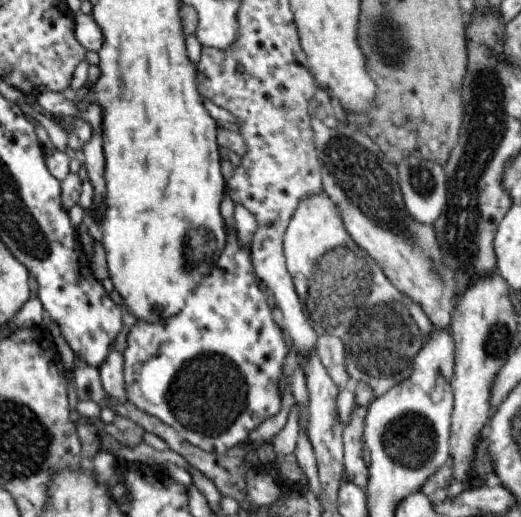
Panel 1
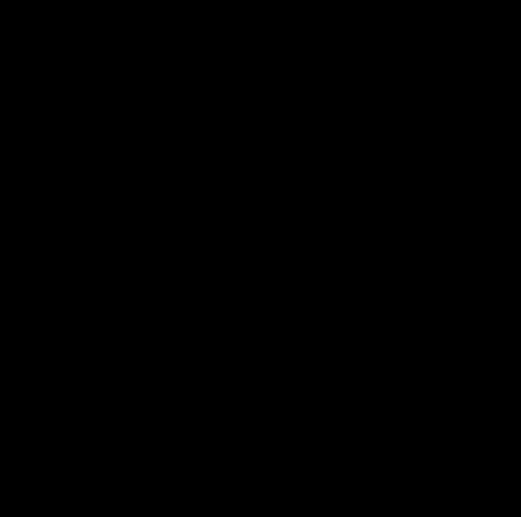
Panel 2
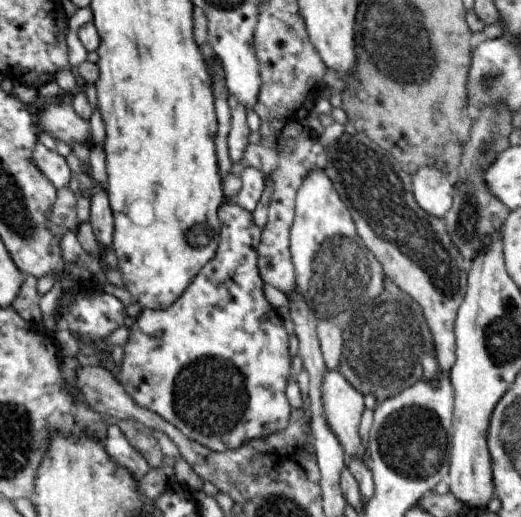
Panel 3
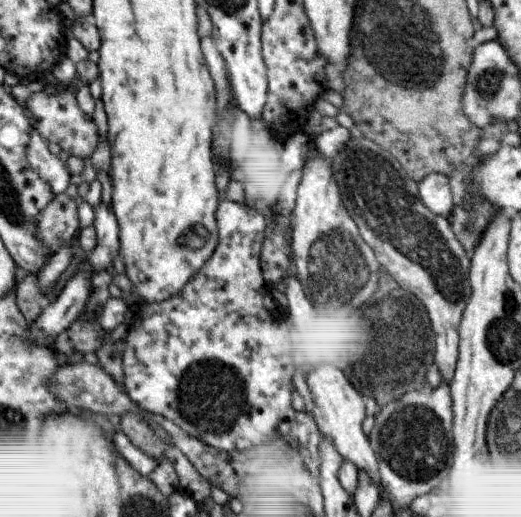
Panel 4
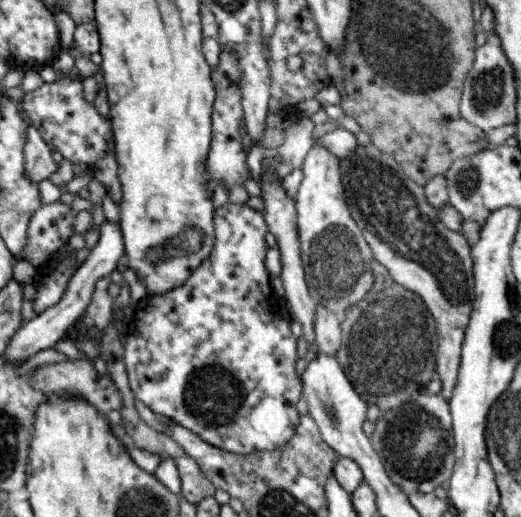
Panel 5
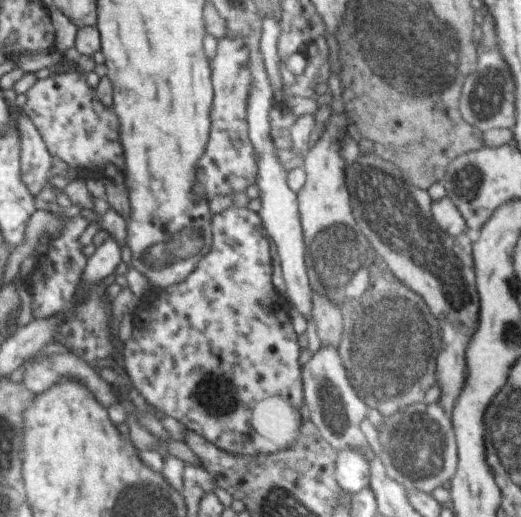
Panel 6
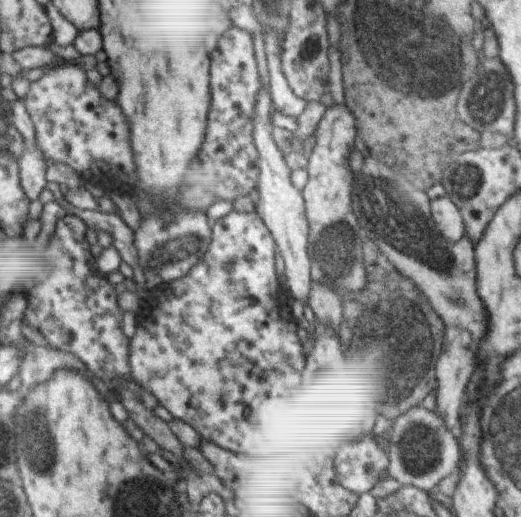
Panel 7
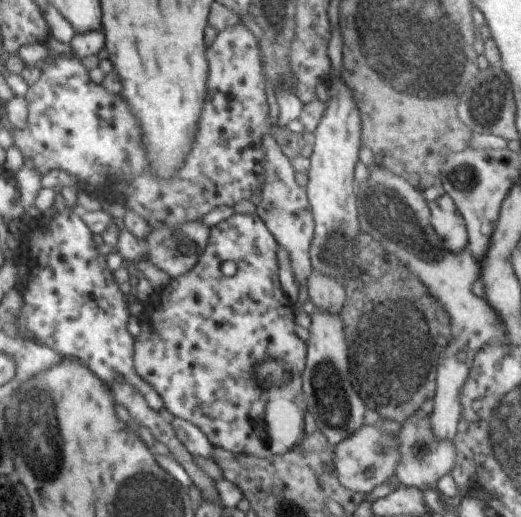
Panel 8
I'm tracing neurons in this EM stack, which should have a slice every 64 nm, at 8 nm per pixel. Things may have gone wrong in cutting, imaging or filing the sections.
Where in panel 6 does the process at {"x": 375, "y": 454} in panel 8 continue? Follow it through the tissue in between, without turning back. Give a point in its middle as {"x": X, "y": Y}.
{"x": 352, "y": 473}

